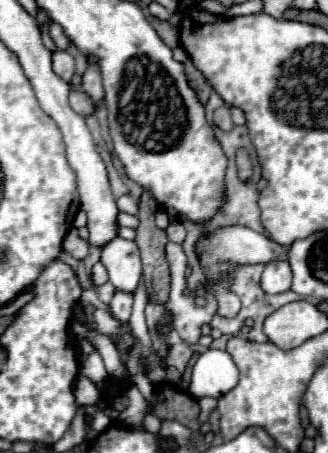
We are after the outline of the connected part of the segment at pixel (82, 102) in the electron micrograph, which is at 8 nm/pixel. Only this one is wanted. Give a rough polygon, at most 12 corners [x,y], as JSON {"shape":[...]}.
{"shape":[[70,91],[70,107],[80,115],[94,111],[88,95]]}

